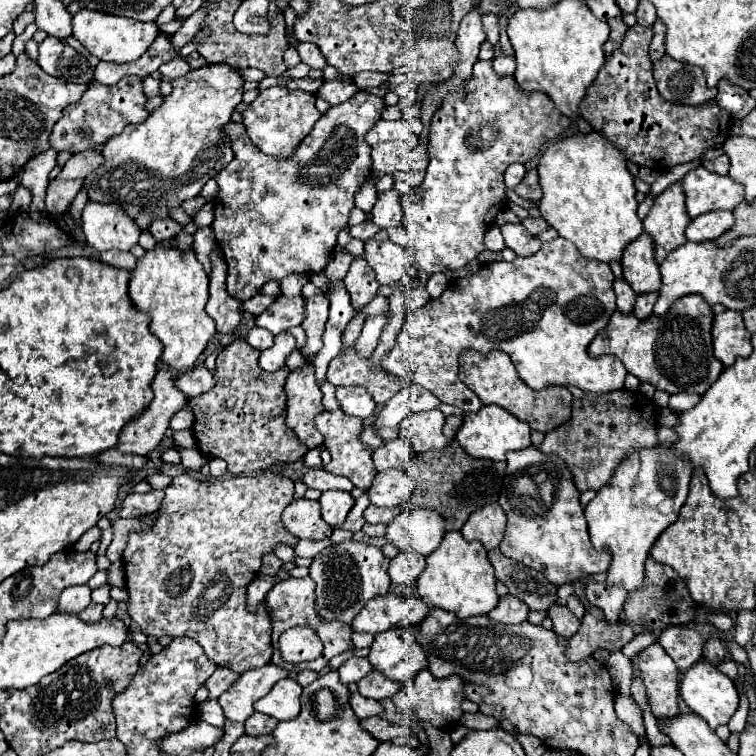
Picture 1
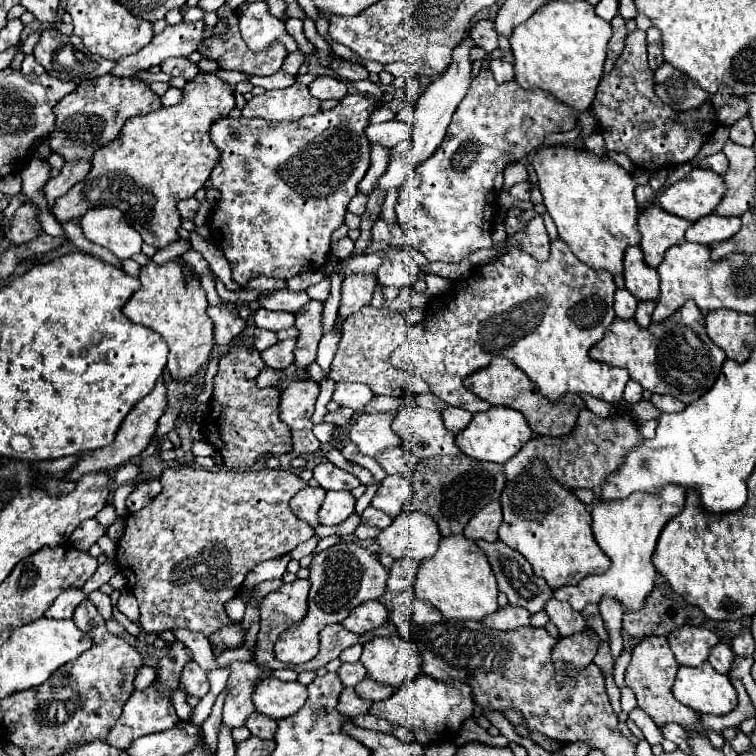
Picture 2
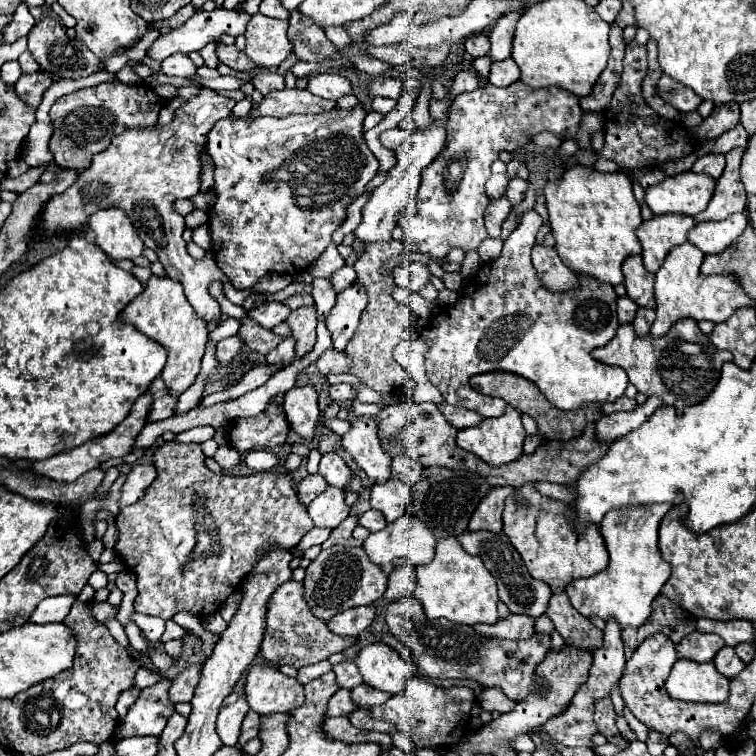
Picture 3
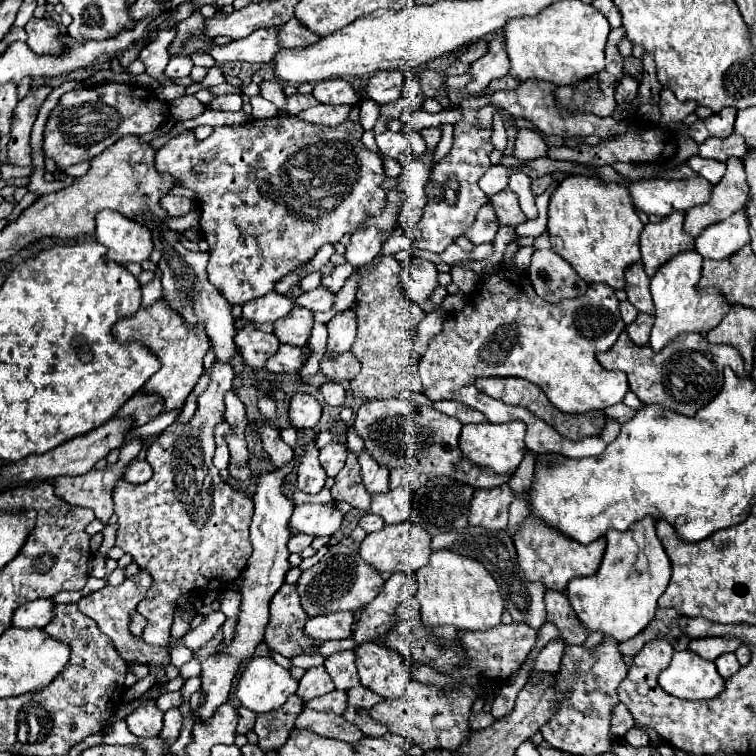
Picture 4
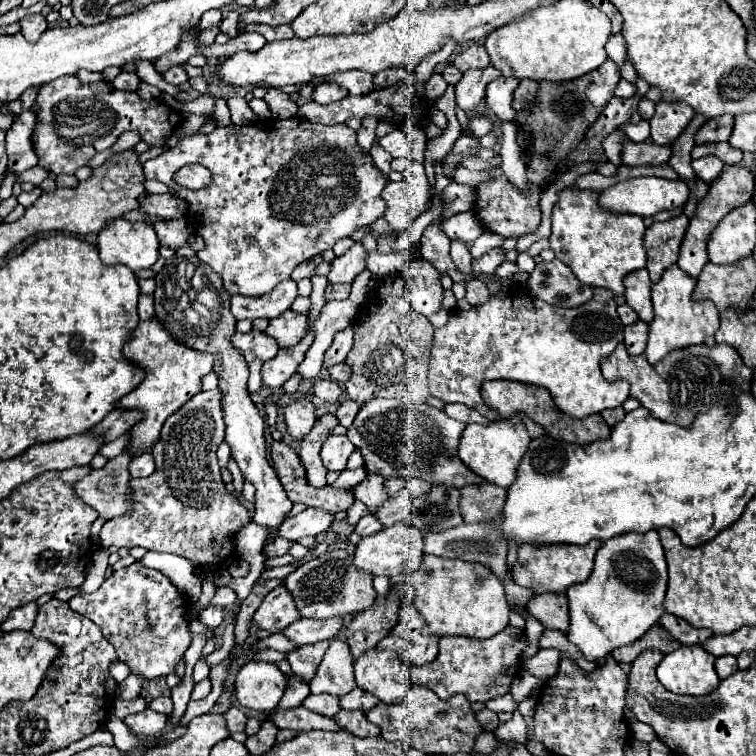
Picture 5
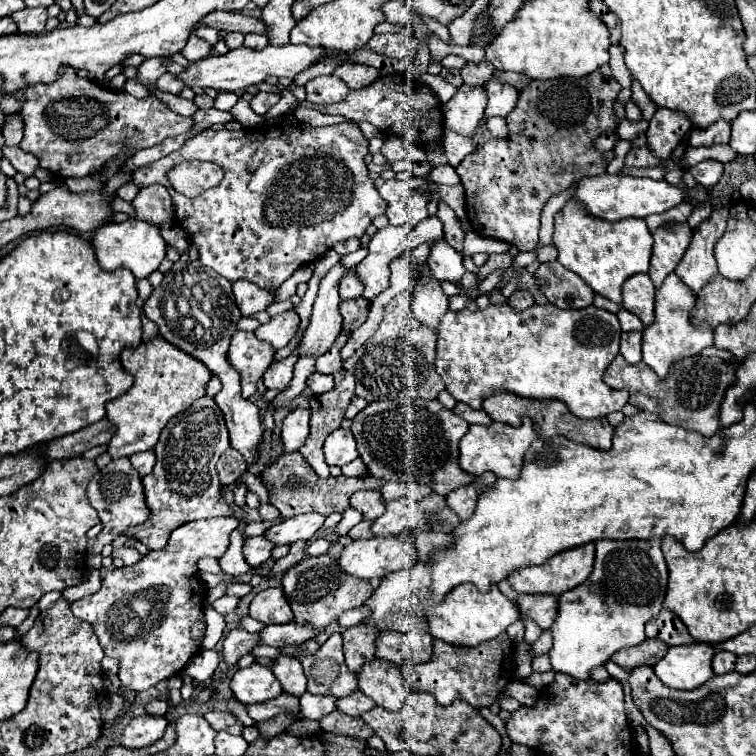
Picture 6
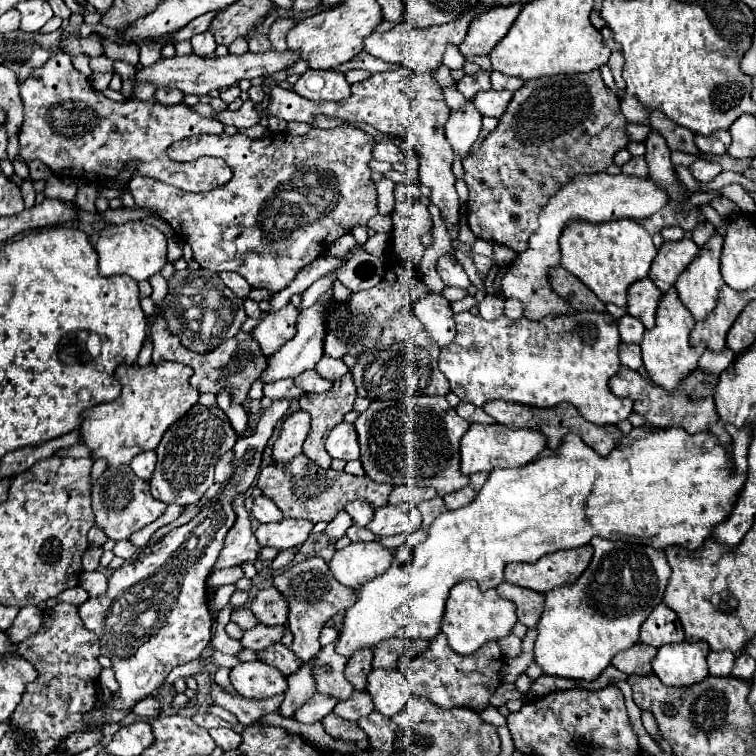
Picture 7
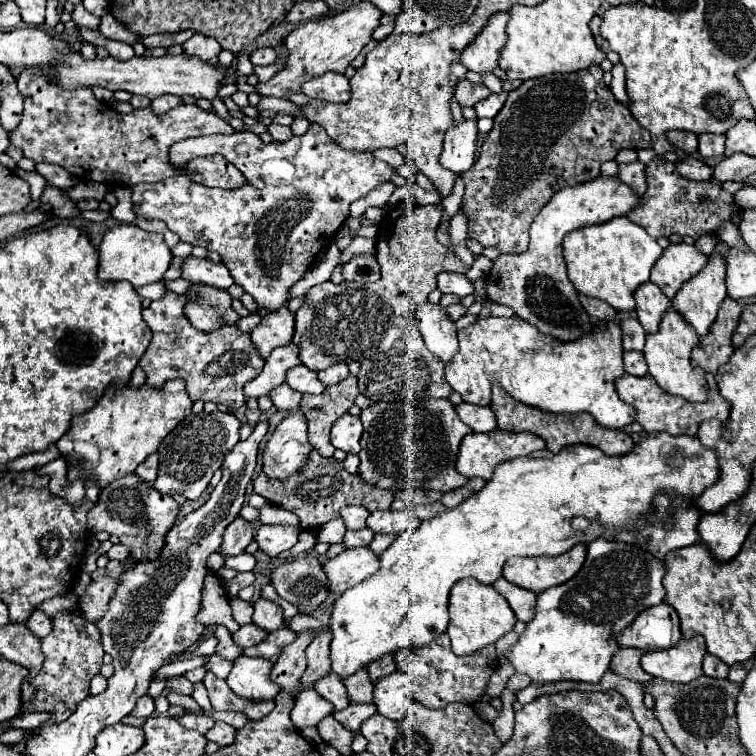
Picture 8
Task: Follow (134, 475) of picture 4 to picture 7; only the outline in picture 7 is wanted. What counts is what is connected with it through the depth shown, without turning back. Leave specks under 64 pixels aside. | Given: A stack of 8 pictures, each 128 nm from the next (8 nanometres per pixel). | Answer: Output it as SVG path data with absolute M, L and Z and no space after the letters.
M144 452L144 454L138 454L132 462L130 462L132 470L136 476L148 480L154 472L154 466L156 466L156 452Z

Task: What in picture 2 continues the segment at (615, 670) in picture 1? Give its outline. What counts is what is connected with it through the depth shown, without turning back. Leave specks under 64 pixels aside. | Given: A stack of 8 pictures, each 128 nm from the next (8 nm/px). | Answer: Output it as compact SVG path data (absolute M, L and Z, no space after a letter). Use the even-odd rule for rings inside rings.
M599 614L592 615L591 617L585 617L585 619L587 625L594 629L602 641L607 642L609 640L608 633ZM622 686L622 688L620 688L620 692L621 708L626 712L626 714L628 714L628 712L631 712L637 706L635 694L630 690L630 688L628 688L628 686Z

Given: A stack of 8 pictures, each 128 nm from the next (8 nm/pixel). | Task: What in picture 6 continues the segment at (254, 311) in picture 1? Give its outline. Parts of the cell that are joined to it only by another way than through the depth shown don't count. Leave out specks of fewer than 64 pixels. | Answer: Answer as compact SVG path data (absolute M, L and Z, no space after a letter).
M352 270L350 276L344 276L344 278L342 278L342 284L340 284L340 298L342 298L342 300L360 298L360 294L362 294L362 284L360 284L360 280L356 278L356 272Z

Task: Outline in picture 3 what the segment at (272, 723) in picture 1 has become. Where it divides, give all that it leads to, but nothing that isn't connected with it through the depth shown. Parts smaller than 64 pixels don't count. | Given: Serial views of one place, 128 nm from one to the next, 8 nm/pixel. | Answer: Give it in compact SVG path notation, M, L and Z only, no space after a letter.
M250 710L242 722L242 734L240 734L240 744L246 744L250 738L256 738L260 732L260 714Z

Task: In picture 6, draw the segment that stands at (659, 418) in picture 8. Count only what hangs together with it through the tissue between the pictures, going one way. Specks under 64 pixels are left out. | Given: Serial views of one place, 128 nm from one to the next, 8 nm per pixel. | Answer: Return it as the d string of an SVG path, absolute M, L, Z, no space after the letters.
M618 354L604 374L604 382L610 388L626 388L630 392L630 404L636 408L658 414L664 422L682 426L686 430L696 430L704 436L712 436L720 426L720 404L724 400L726 390L736 382L738 362L724 362L716 356L706 358L702 354L690 356L686 360L678 360L670 366L666 378L658 378L650 366L644 362L626 364L624 356Z

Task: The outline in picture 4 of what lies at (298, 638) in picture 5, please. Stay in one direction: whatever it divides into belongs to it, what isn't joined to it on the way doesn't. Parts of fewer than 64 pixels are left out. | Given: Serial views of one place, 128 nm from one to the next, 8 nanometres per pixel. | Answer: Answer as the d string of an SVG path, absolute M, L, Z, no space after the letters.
M334 612L326 616L310 618L306 624L306 634L316 640L342 640L352 638L354 612Z

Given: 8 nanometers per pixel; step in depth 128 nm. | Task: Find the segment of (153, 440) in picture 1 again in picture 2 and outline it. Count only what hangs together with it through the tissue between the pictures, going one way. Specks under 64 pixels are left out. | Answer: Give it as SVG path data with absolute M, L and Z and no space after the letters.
M158 378L156 388L128 412L128 416L124 418L124 422L122 422L122 426L120 426L120 430L118 430L118 434L116 434L116 440L114 440L110 446L106 446L106 448L100 448L100 450L94 450L94 452L84 454L84 458L78 462L78 466L76 466L74 470L66 472L66 478L68 478L68 480L78 480L80 476L84 476L84 474L88 474L88 472L100 472L100 470L116 468L116 466L128 462L128 458L138 456L138 454L154 440L156 430L158 430L158 420L160 420L160 416L166 412L166 408L168 408L166 384L164 384L162 378Z

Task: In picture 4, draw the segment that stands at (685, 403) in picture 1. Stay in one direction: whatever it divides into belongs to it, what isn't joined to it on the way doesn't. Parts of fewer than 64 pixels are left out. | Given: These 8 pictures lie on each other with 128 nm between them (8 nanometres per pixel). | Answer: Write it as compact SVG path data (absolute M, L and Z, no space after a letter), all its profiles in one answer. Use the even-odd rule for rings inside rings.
M518 236L506 246L504 260L488 276L482 276L478 290L470 294L470 302L460 312L452 312L442 326L442 332L432 338L426 354L420 360L420 378L424 394L436 400L458 400L480 412L489 422L506 423L522 420L526 424L525 444L534 454L562 454L568 458L598 456L620 433L621 424L606 418L603 431L598 436L584 440L566 440L546 422L520 406L508 406L474 388L476 376L516 376L542 388L548 400L568 414L582 414L588 410L604 410L622 402L628 392L628 378L620 370L606 370L598 364L596 352L610 350L624 330L618 310L618 298L606 284L590 284L584 296L548 304L542 300L530 280L514 266L514 254L520 250ZM486 288L492 288L488 292ZM574 338L574 340L572 340ZM470 366L470 368L466 368ZM466 372L470 380L466 382Z

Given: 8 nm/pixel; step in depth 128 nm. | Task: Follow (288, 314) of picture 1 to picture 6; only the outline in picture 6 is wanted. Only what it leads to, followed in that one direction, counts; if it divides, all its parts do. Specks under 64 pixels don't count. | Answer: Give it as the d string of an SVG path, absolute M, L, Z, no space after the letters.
M238 280L234 282L234 302L240 308L242 316L252 316L256 312L264 312L270 304L276 302L274 292L262 290L256 284Z

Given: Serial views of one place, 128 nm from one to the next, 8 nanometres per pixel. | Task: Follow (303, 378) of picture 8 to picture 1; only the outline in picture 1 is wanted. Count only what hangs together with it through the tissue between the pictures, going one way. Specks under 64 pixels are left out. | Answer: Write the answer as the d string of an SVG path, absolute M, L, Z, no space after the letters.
M338 386L336 398L340 402L340 408L346 414L362 418L362 420L372 418L376 414L376 408L378 408L364 386Z

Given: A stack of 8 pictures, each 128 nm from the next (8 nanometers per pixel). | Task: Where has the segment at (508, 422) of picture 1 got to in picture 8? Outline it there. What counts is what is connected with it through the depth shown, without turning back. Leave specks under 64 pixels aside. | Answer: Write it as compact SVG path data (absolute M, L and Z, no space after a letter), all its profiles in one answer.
M492 430L488 434L468 434L462 444L460 444L460 452L458 452L458 460L456 460L456 470L466 476L466 478L484 478L484 480L490 480L494 468L500 464L500 462L506 462L506 460L512 460L512 458L518 458L518 456L528 456L536 450L544 450L546 448L546 442L530 432L506 432L506 430Z

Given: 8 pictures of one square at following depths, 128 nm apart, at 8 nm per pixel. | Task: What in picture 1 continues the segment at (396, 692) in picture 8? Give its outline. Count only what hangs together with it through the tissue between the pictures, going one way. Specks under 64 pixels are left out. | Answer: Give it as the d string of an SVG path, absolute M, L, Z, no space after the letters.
M418 626L390 628L376 634L368 660L386 678L400 684L428 668L426 654L418 642Z

